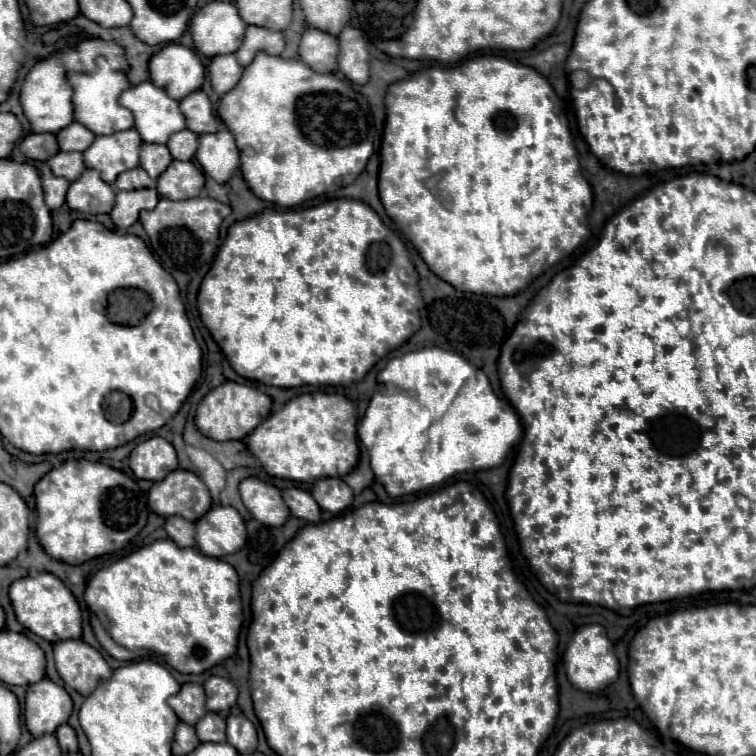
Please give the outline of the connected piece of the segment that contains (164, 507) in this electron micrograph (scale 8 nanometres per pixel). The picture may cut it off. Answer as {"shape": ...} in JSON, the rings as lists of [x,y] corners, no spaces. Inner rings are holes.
{"shape":[[[178,468],[164,480],[154,482],[148,504],[160,516],[182,516],[196,522],[208,512],[212,500],[206,484],[194,472]]]}

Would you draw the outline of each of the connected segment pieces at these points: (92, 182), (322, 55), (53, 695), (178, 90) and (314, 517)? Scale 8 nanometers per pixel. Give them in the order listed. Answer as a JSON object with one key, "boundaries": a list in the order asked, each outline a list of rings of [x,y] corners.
{"boundaries":[[[[84,170],[84,174],[70,184],[66,204],[84,214],[106,214],[116,202],[114,188],[100,178],[98,170]]],[[[308,28],[302,34],[298,52],[302,62],[308,64],[312,70],[334,72],[340,46],[338,46],[338,38],[332,38],[332,34],[324,34],[322,30]]],[[[42,678],[40,682],[28,686],[26,690],[26,728],[32,736],[54,734],[56,728],[68,722],[72,714],[72,698],[64,686]]],[[[170,42],[166,44],[160,52],[156,52],[152,58],[150,58],[150,80],[160,86],[162,90],[166,90],[166,94],[170,98],[186,98],[190,92],[194,90],[200,90],[202,82],[204,82],[204,66],[202,62],[198,60],[196,52],[192,48],[186,48],[182,44],[176,44],[176,42]]],[[[286,488],[282,492],[282,498],[284,498],[286,506],[290,508],[292,516],[306,520],[306,522],[320,522],[322,510],[310,492],[306,492],[302,488]]]]}

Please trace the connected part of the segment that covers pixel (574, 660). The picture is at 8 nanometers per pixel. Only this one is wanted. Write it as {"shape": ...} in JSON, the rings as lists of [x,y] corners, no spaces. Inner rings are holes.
{"shape":[[[588,624],[582,626],[574,638],[570,640],[566,652],[564,652],[564,668],[570,684],[584,692],[598,692],[612,684],[618,678],[618,658],[614,654],[614,646],[608,640],[604,628],[600,624]]]}

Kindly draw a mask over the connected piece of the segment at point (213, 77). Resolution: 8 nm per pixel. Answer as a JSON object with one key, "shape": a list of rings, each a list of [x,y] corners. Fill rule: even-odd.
{"shape":[[[234,54],[216,56],[210,62],[208,74],[214,90],[232,90],[232,86],[236,86],[236,82],[240,80],[242,66],[236,62]]]}

